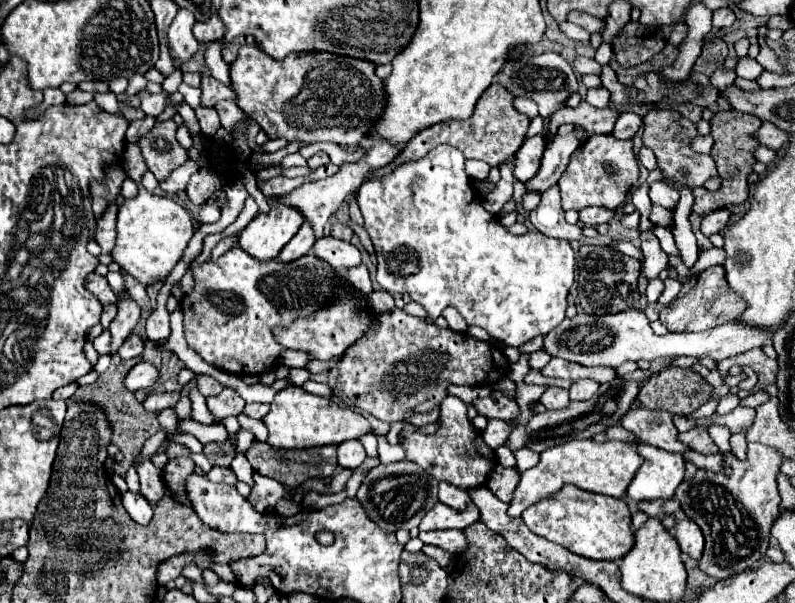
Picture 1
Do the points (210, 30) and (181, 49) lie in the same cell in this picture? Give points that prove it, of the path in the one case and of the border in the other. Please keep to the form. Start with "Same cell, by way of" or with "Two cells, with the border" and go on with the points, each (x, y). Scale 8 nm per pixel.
Two cells, with the border (197, 21), (193, 25), (192, 32), (194, 33), (196, 40), (198, 40), (198, 42), (200, 43)

